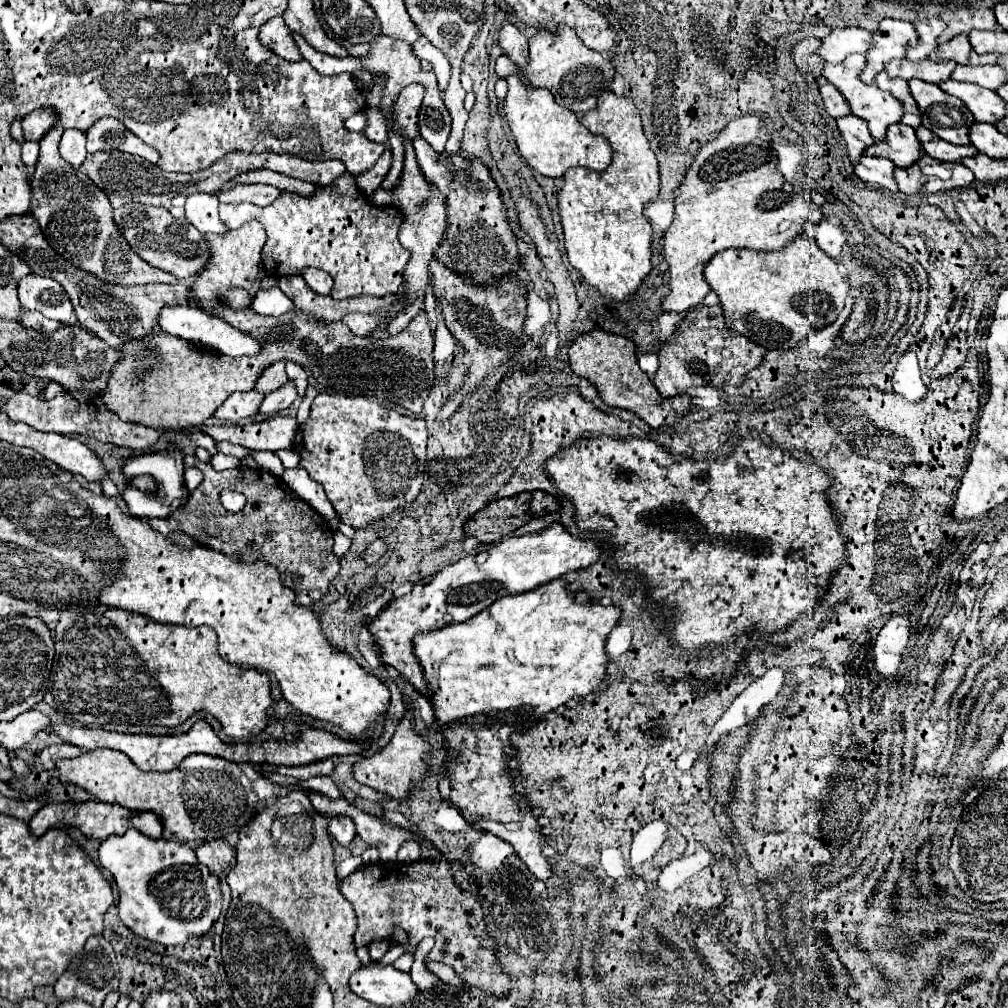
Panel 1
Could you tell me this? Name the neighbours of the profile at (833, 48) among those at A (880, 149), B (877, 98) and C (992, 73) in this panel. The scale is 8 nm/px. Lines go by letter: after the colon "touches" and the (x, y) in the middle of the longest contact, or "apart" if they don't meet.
A: apart
B: touches (845, 58)
C: apart

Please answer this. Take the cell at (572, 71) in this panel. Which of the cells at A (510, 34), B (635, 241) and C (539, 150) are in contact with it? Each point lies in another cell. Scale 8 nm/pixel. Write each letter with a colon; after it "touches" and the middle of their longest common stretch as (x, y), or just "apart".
A: touches (526, 54)
B: touches (596, 102)
C: touches (554, 99)

